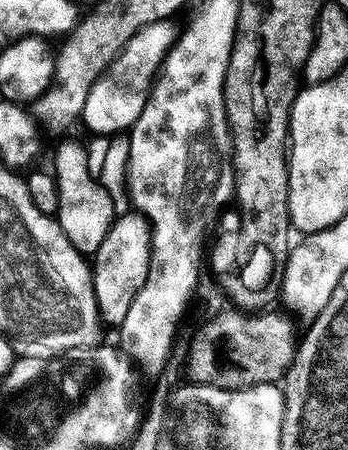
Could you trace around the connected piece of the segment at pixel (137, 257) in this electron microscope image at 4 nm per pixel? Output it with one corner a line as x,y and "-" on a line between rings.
119,214
115,218
108,237
104,237
100,249
92,256
98,317
106,325
121,325
128,317
128,309
132,309
132,301
150,272
150,229
141,214
133,214

